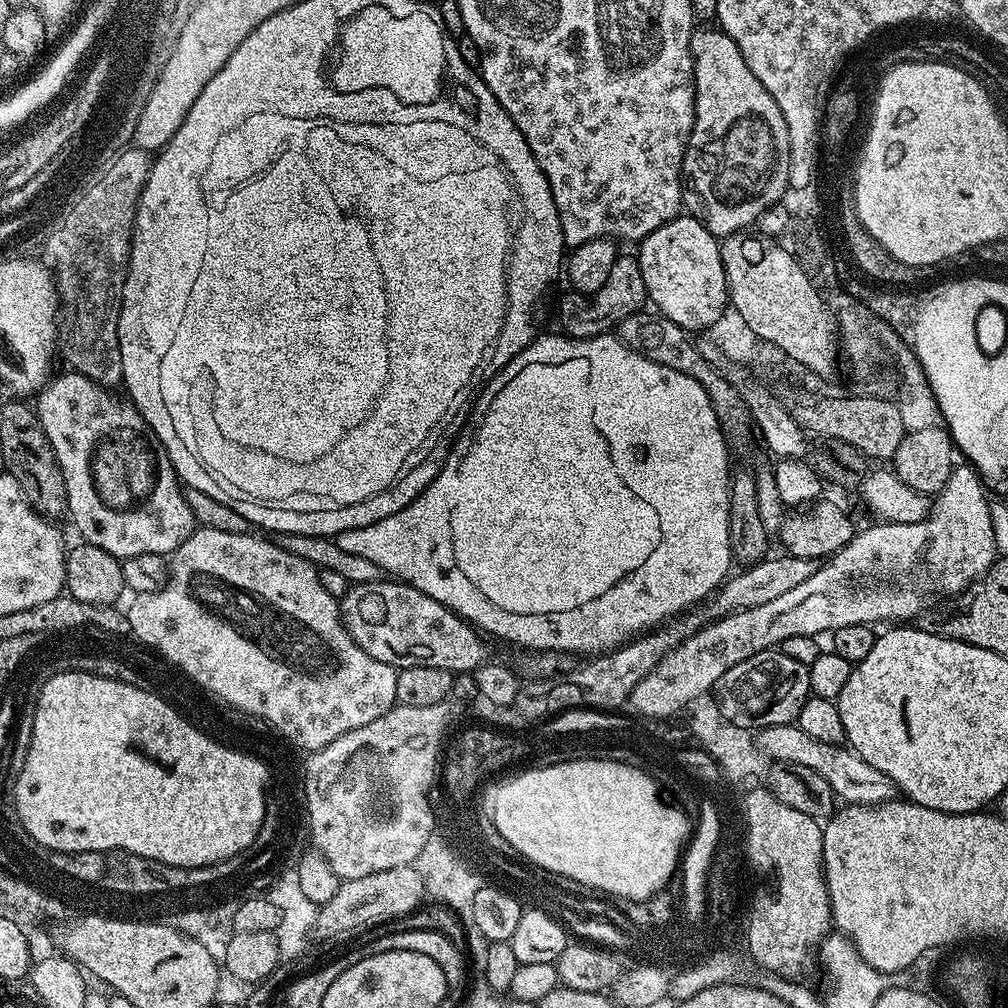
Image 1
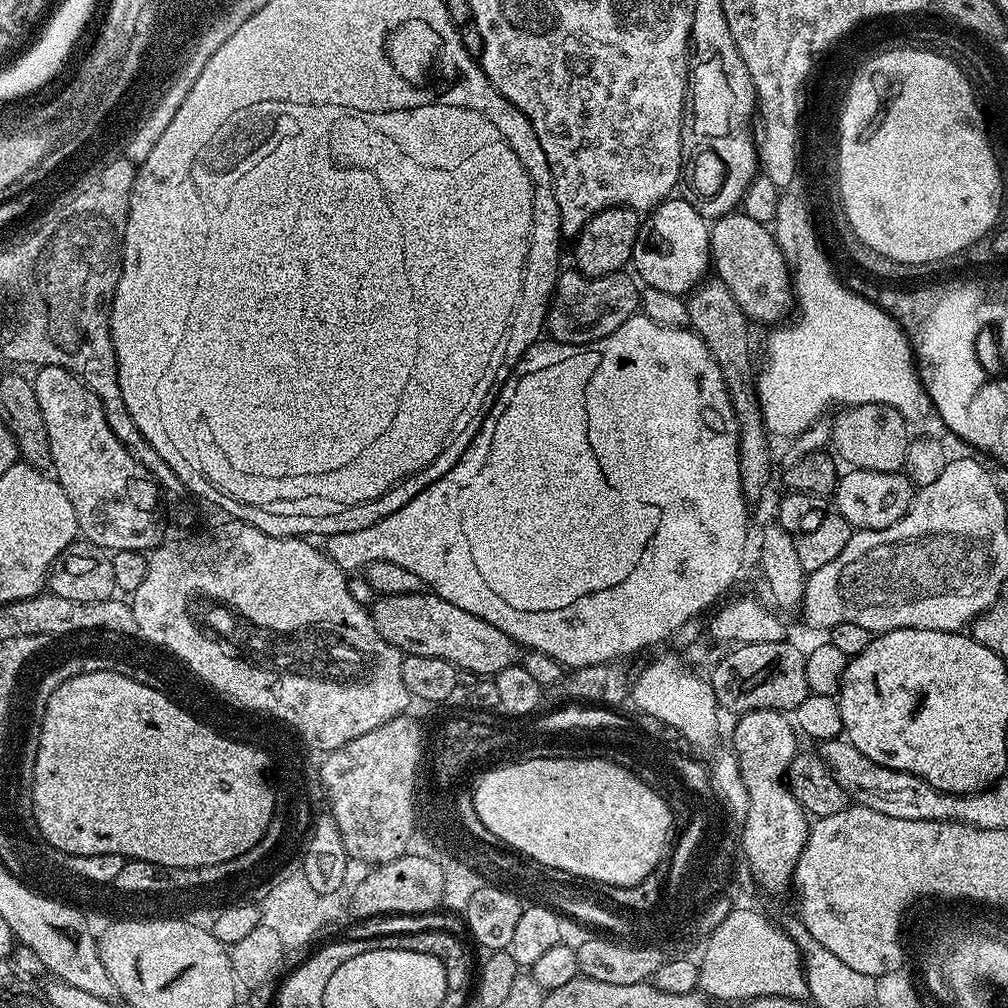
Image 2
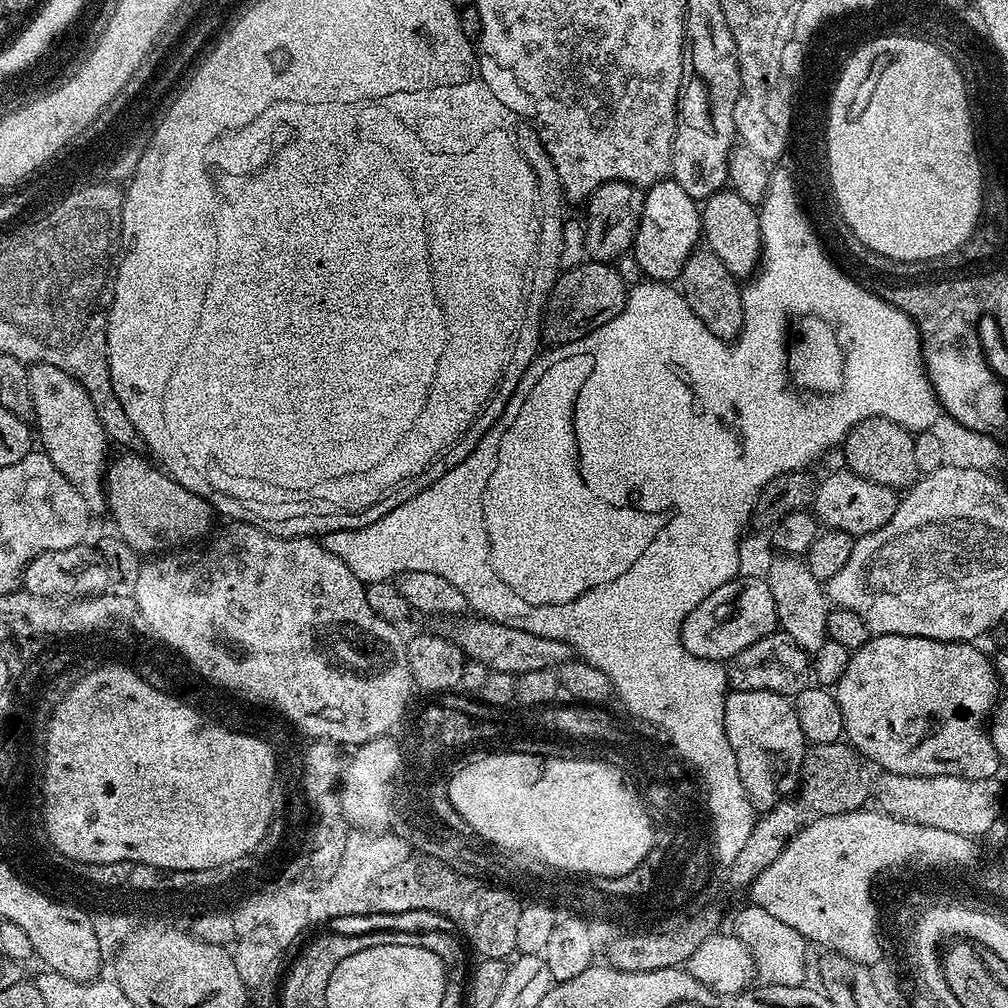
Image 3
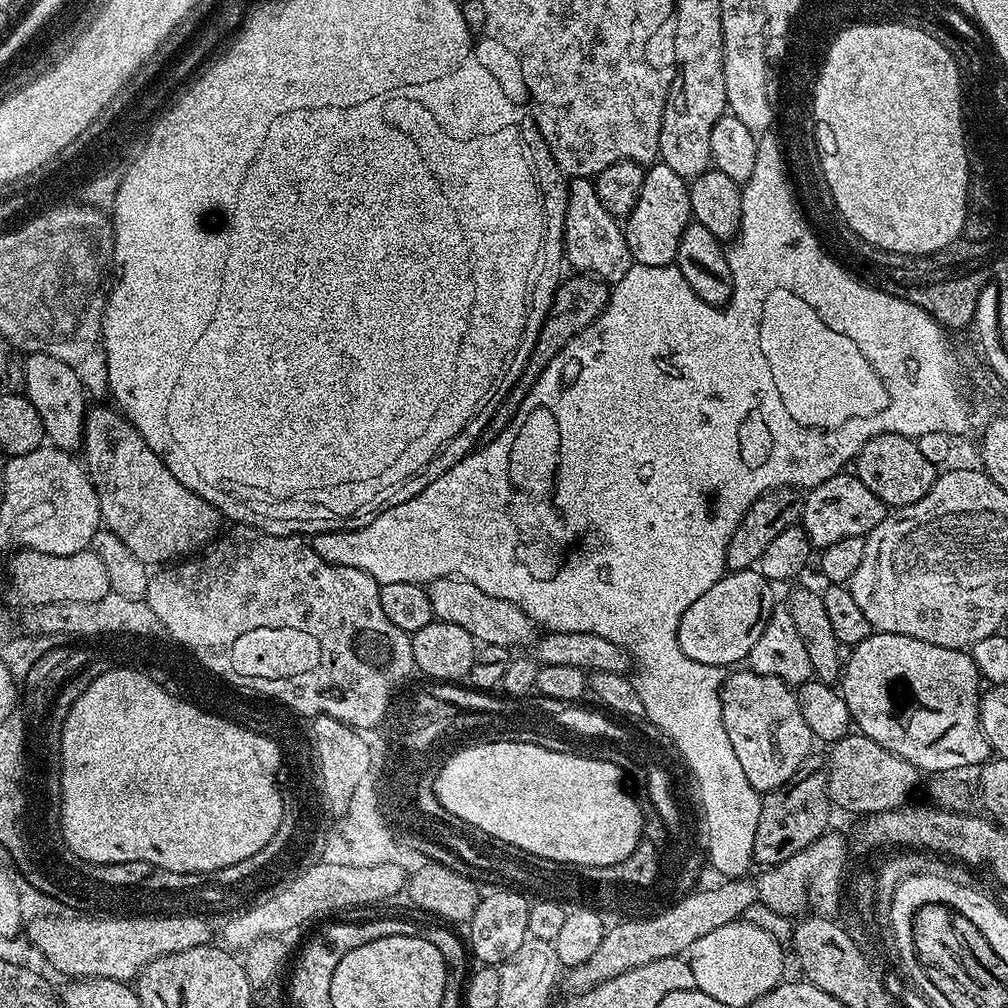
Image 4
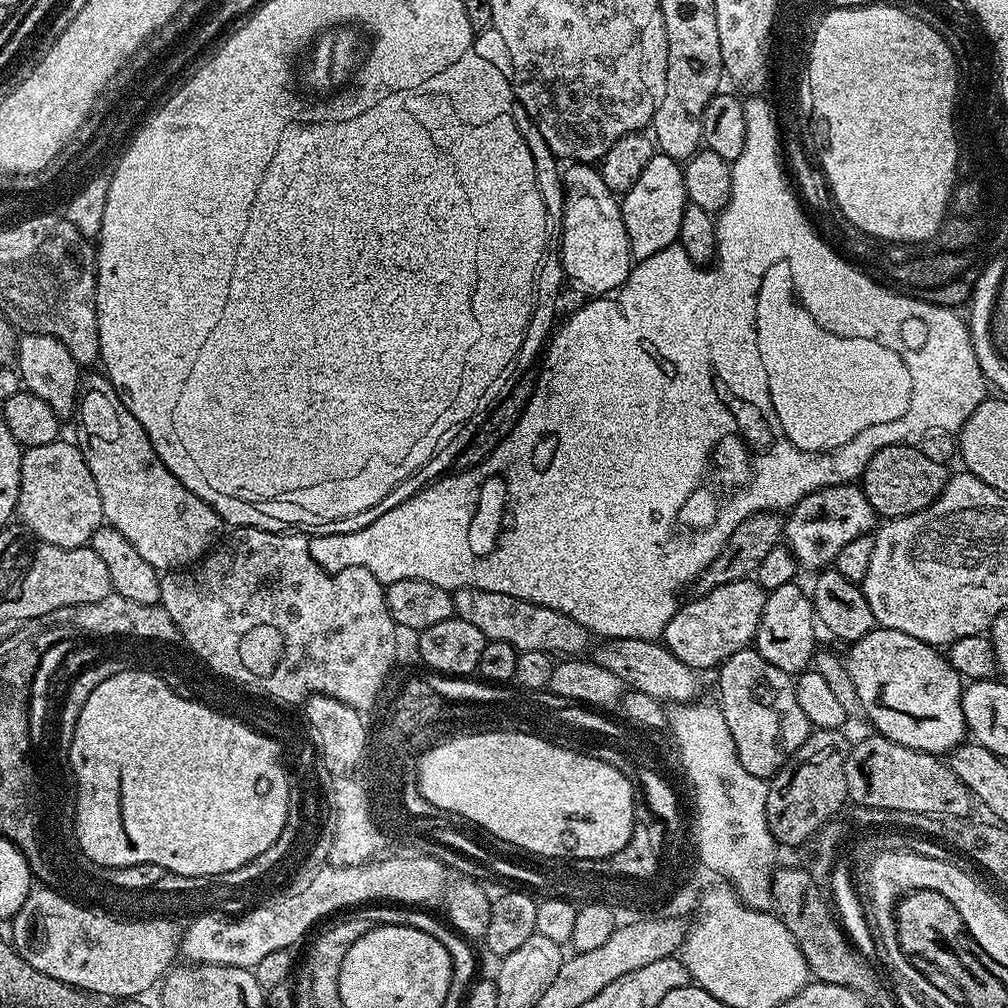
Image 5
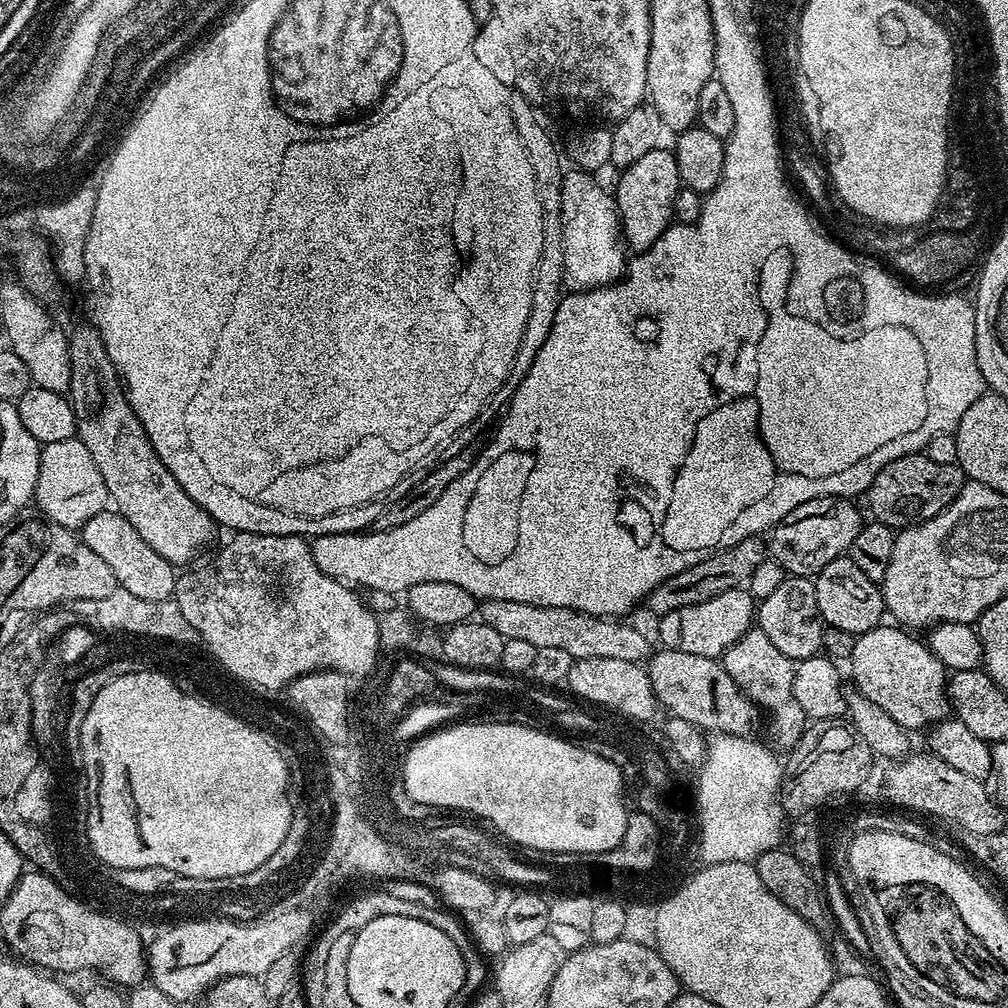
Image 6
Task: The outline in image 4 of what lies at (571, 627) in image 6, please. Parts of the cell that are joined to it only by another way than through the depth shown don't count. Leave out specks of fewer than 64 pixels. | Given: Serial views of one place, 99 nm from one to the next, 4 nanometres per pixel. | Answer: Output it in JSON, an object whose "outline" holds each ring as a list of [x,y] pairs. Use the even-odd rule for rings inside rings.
{"outline":[[[443,576],[430,580],[426,587],[433,617],[442,622],[454,622],[454,626],[462,626],[462,630],[466,630],[466,634],[470,634],[477,645],[489,644],[516,650],[519,644],[531,645],[537,635],[538,625],[522,611],[519,604],[506,602],[504,598],[494,598],[461,576]]]}

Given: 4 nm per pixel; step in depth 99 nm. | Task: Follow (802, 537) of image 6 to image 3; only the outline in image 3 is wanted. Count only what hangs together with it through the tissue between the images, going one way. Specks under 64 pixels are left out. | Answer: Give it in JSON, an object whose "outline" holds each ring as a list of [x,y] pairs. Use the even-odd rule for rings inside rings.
{"outline":[[[847,470],[832,472],[816,486],[816,497],[812,499],[810,508],[817,521],[825,529],[842,530],[853,538],[865,536],[890,522],[894,518],[894,510],[900,504],[897,489],[882,486],[878,482],[870,482],[858,474]]]}

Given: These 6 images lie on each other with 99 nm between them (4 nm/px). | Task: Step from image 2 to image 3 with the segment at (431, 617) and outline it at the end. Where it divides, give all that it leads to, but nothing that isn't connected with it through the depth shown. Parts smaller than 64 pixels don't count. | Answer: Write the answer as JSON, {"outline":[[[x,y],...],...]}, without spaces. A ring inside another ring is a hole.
{"outline":[[[464,619],[455,621],[455,644],[464,651],[468,660],[477,660],[493,672],[505,672],[518,678],[523,672],[530,670],[554,670],[560,664],[573,659],[572,648],[566,646],[566,642],[558,642],[556,638],[542,638],[542,634],[530,634],[526,630],[518,630],[514,626],[506,626],[493,620]]]}

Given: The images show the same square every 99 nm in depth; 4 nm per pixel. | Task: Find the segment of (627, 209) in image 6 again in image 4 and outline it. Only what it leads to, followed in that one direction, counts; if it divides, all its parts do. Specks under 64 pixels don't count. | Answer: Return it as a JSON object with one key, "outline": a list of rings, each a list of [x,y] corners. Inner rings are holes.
{"outline":[[[663,162],[653,163],[645,171],[638,202],[623,225],[625,240],[635,263],[642,266],[666,266],[675,261],[683,231],[692,220],[689,187],[689,181],[674,174],[674,170],[670,170],[670,166]]]}

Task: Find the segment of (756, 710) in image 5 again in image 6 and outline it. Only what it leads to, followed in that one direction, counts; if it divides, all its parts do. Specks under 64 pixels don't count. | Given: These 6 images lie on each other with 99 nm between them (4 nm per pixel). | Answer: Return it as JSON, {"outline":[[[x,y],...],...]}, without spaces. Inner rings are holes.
{"outline":[[[758,626],[748,629],[748,632],[739,640],[734,642],[734,646],[730,646],[730,650],[726,650],[722,657],[722,663],[726,674],[730,674],[730,678],[734,678],[734,682],[744,691],[756,707],[766,713],[766,728],[768,724],[768,736],[771,747],[776,750],[791,750],[800,742],[800,735],[804,733],[806,727],[806,717],[802,706],[798,706],[798,698],[794,698],[794,661],[786,658],[786,654],[774,646],[774,642],[770,642],[770,638],[766,638],[766,634]]]}

